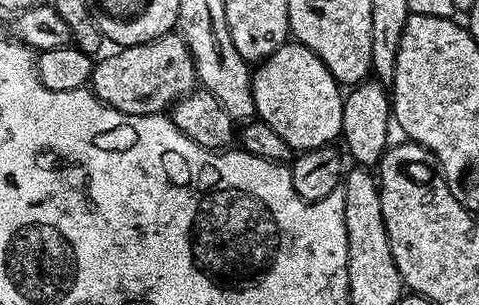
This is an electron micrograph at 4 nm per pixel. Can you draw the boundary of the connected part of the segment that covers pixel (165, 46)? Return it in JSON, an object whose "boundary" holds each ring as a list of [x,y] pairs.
{"boundary":[[[170,32],[147,44],[122,46],[112,52],[114,54],[107,55],[108,53],[106,53],[94,65],[91,89],[106,106],[115,108],[124,114],[165,114],[178,98],[189,93],[198,85],[197,69],[193,63],[193,56],[180,33]]]}

